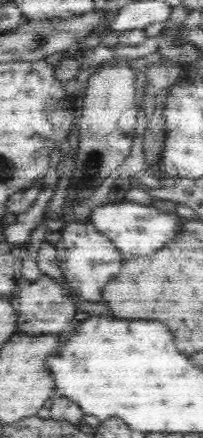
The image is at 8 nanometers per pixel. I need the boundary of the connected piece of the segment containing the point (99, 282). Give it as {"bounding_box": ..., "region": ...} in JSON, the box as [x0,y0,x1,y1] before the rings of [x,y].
{"bounding_box":[53,221,122,303],"region":[[[90,221],[73,222],[60,232],[61,238],[53,246],[58,253],[56,259],[62,275],[70,283],[70,288],[76,289],[80,299],[100,303],[102,301],[102,289],[114,277],[118,277],[118,269],[122,269],[122,257],[120,257],[118,249],[110,241],[106,241],[106,237],[102,237],[102,232],[96,230]]]}

